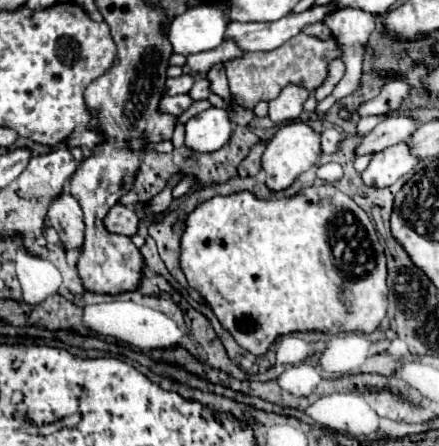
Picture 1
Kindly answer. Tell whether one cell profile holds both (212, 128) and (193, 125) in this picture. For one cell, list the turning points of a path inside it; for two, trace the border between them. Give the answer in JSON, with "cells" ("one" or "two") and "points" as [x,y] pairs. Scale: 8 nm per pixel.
{"cells":"one","points":[[203,130]]}

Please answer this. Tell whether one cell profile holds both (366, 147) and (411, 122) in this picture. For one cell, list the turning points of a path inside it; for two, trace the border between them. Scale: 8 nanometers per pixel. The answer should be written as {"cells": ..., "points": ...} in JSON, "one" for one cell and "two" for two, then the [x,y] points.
{"cells":"one","points":[[372,144]]}

